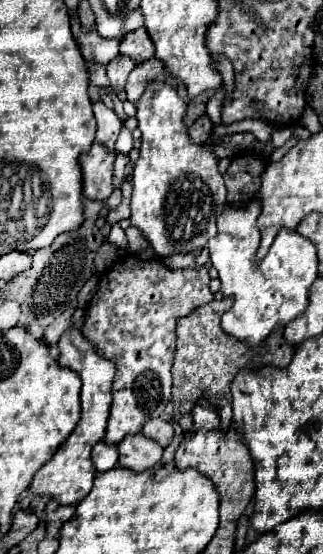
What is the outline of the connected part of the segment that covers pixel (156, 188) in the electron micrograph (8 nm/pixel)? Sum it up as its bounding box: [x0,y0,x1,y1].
[132,82,226,256]

